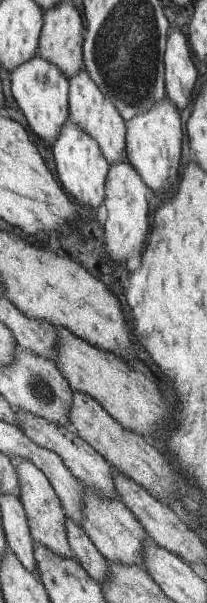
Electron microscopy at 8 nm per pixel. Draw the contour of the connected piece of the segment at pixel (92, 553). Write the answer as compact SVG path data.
M65 516L66 539L74 558L85 568L91 579L102 583L106 574L107 560L95 549L80 524Z

